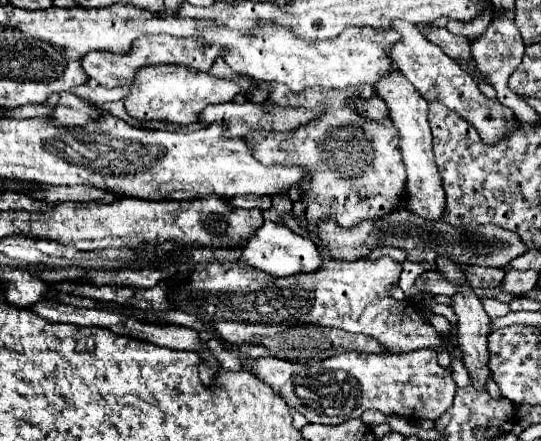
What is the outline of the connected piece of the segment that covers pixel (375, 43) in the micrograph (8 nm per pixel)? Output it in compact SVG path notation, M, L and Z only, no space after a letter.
M259 23L255 37L245 37L239 31L209 25L199 33L205 43L223 45L223 59L235 71L249 75L251 79L277 81L299 93L311 87L325 89L347 89L357 85L377 85L387 73L399 71L391 61L389 49L399 43L397 31L373 33L371 29L345 29L337 39L331 41L303 41L297 39L289 29L275 23Z

